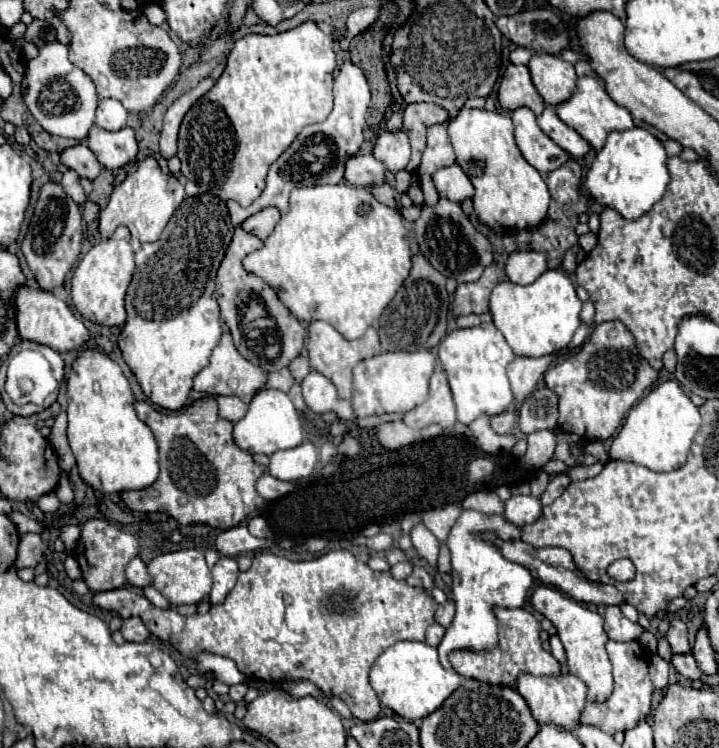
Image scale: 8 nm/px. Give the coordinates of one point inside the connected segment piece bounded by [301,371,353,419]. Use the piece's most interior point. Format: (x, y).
(319, 393)

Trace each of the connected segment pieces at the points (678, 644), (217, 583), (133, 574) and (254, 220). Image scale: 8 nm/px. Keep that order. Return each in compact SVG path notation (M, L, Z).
M681 619L671 621L671 627L669 627L665 637L667 637L673 653L689 653L691 651L689 639L687 639L687 627L685 627L685 623Z
M221 557L211 569L211 573L213 573L213 589L211 589L209 601L211 605L219 605L237 581L237 575L239 575L237 561L233 557Z
M135 557L135 559L129 561L125 573L127 573L127 581L129 581L133 587L145 589L145 587L151 585L151 577L149 577L149 573L147 573L147 567L145 567L145 563L143 563L139 557Z
M267 207L267 209L251 215L249 219L245 219L241 223L241 229L251 233L251 235L255 235L255 237L259 237L261 241L265 241L271 235L271 231L275 229L275 225L279 223L279 217L281 217L279 209Z

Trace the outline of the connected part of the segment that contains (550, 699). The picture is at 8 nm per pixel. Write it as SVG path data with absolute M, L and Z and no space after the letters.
M563 671L559 675L531 675L531 673L521 673L517 677L517 691L523 695L523 699L527 699L527 705L531 707L531 713L535 715L535 719L545 725L545 723L555 723L559 727L567 727L569 731L573 731L577 727L577 719L579 713L585 705L585 683Z

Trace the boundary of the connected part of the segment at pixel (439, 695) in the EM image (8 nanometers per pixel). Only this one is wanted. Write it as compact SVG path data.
M399 641L379 655L369 673L371 687L379 701L405 719L423 719L443 705L443 701L459 687L461 675L445 671L437 659L437 649L419 641Z

